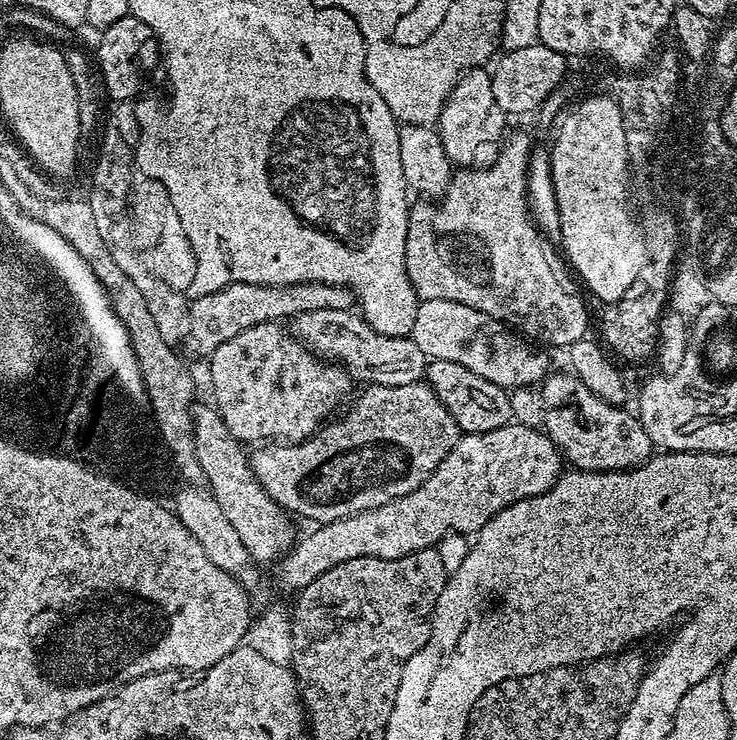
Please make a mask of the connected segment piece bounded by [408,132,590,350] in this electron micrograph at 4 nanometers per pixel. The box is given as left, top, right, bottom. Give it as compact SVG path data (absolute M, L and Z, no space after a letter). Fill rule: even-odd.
M516 132L508 138L503 141L500 157L489 168L461 167L453 171L448 190L438 202L413 203L409 207L408 277L421 301L446 299L460 302L463 306L492 315L513 330L519 330L529 341L541 340L564 350L589 335L588 308L561 253L537 228L529 211L528 162L533 141L528 141L524 132Z

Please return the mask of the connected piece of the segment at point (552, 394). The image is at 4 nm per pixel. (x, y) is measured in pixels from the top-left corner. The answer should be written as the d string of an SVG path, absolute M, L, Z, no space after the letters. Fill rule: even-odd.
M572 370L555 372L545 376L538 388L542 401L545 402L542 428L556 443L561 455L573 469L581 472L625 472L628 468L637 468L639 464L654 455L654 445L650 434L646 434L639 418L627 412L627 407L608 404L598 394L592 393Z

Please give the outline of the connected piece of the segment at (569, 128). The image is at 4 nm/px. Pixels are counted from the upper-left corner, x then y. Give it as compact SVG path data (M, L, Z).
M588 95L581 99L581 104L565 120L564 118L565 116L559 121L560 133L557 134L556 141L550 144L554 194L557 196L558 214L561 216L559 243L571 271L579 277L582 284L584 279L583 287L588 287L600 300L615 302L632 289L632 283L648 263L648 247L634 215L634 208L627 205L624 198L624 138L620 131L620 119L616 108L608 100L592 100Z

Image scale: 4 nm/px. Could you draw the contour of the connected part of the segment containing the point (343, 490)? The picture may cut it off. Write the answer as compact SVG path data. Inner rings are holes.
M426 382L410 386L369 384L363 391L360 397L357 395L347 405L348 413L346 408L339 419L325 423L310 438L295 442L268 442L257 447L256 453L251 453L254 474L280 508L297 517L300 515L308 520L316 520L312 522L321 525L353 516L362 510L386 506L386 502L394 502L394 498L402 498L418 490L418 486L422 486L422 482L426 482L426 478L438 470L450 450L454 450L460 441L462 433L458 422L454 422L454 414L442 406L438 394L434 394Z

